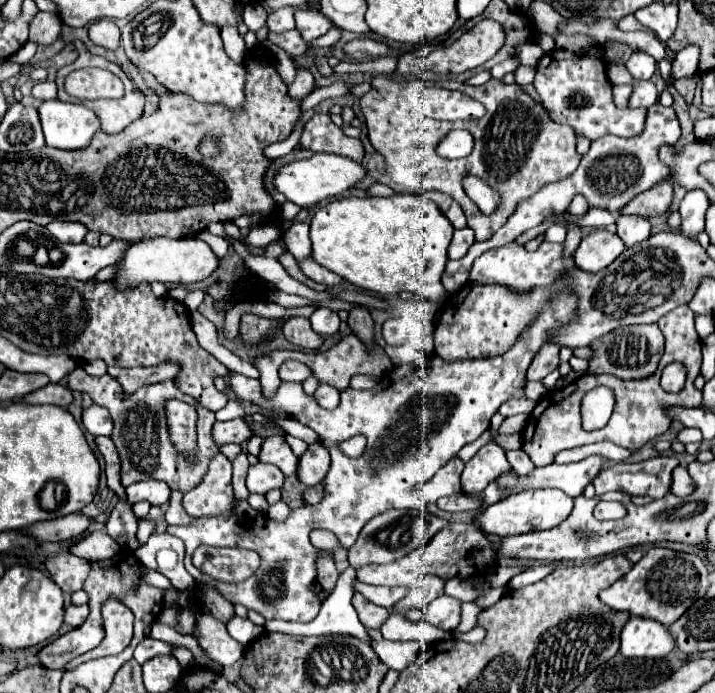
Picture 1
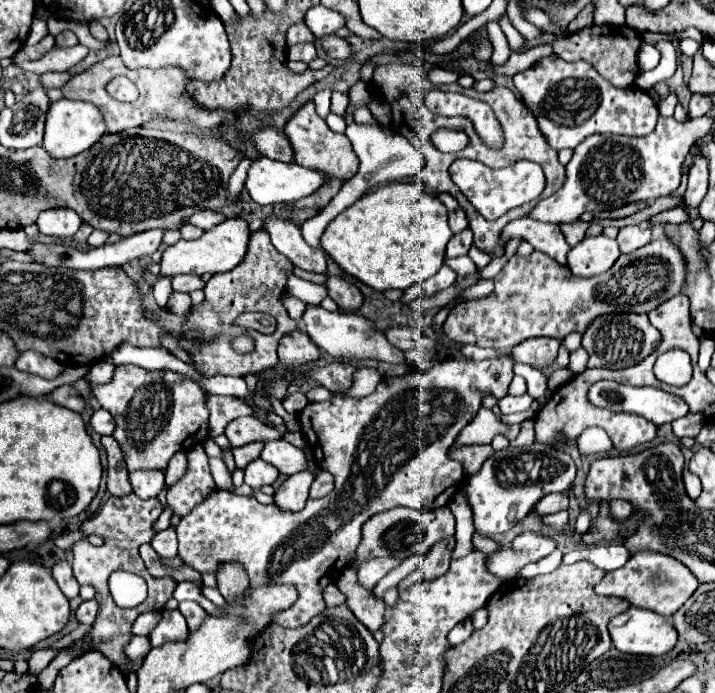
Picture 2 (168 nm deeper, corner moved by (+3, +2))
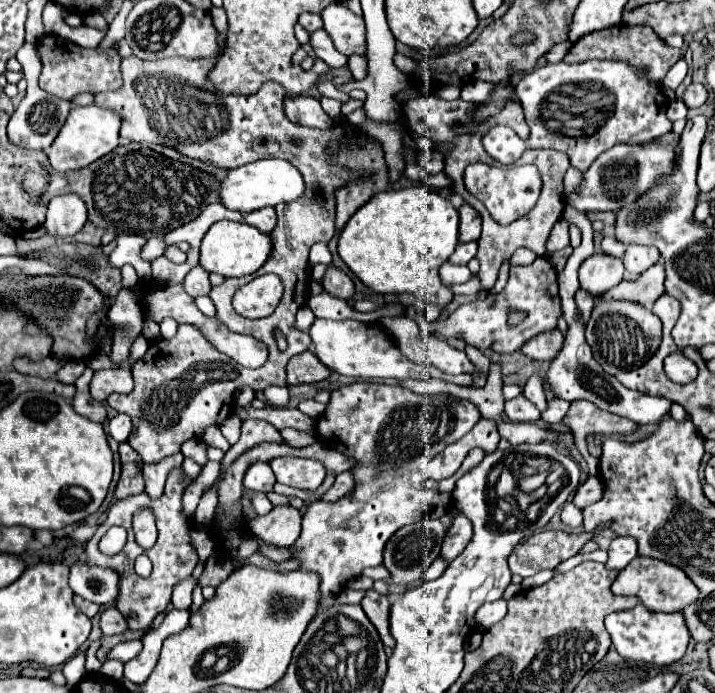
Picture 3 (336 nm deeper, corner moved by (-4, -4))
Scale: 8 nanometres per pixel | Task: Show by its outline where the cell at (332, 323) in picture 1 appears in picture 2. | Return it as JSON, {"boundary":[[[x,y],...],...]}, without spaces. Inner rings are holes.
{"boundary":[[[308,305],[304,311],[304,325],[310,339],[328,355],[336,359],[378,359],[386,363],[404,363],[404,353],[396,347],[392,347],[382,331],[376,331],[372,323],[358,315],[358,313],[340,313],[340,311],[326,311],[320,305]]]}

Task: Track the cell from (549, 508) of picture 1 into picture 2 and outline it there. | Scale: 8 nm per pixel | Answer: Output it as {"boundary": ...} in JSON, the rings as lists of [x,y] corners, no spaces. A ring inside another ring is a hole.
{"boundary":[[[550,493],[550,495],[544,495],[532,507],[530,513],[546,517],[546,515],[552,515],[552,513],[558,513],[558,511],[564,511],[564,509],[568,509],[568,495],[566,493]]]}

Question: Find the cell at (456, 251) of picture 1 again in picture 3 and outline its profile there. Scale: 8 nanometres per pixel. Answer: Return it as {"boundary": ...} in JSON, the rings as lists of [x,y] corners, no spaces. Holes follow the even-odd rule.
{"boundary":[[[473,241],[457,245],[453,255],[449,257],[449,263],[453,263],[453,265],[467,265],[475,257],[475,253],[477,253],[477,243],[473,243]]]}

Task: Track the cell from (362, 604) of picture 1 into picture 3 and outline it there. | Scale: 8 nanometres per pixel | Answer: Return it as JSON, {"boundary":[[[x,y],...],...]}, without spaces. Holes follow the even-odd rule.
{"boundary":[[[369,589],[361,601],[361,607],[363,607],[365,615],[371,619],[371,623],[375,625],[375,629],[379,631],[383,645],[393,649],[395,639],[391,637],[391,631],[389,631],[389,607],[391,607],[391,603],[389,603],[387,595],[381,595],[381,593]]]}

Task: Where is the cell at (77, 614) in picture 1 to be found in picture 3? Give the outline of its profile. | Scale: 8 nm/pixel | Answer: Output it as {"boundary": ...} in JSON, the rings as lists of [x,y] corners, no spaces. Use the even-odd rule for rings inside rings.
{"boundary":[[[111,607],[101,613],[101,629],[103,635],[119,635],[125,633],[129,627],[127,627],[127,619],[115,607]]]}

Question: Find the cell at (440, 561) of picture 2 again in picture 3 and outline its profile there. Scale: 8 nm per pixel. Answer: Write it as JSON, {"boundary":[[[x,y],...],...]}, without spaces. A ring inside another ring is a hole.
{"boundary":[[[453,507],[453,521],[451,521],[451,527],[449,527],[447,535],[445,535],[441,557],[445,557],[447,561],[453,561],[467,547],[471,537],[473,537],[471,521],[461,511],[457,511]]]}

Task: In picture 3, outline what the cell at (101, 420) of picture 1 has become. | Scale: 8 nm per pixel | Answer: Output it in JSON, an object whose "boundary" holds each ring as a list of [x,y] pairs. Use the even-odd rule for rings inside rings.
{"boundary":[[[119,413],[119,415],[115,415],[111,421],[109,421],[109,433],[111,433],[111,437],[115,439],[115,441],[127,441],[127,437],[129,437],[129,433],[131,433],[131,427],[133,427],[133,423],[131,423],[131,417],[129,415],[125,415],[125,413]]]}

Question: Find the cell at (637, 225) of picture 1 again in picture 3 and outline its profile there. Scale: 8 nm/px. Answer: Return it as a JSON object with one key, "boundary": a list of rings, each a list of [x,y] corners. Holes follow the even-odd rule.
{"boundary":[[[629,245],[623,255],[623,265],[629,273],[641,275],[649,267],[653,267],[659,261],[659,251],[655,247],[643,247],[643,245]]]}

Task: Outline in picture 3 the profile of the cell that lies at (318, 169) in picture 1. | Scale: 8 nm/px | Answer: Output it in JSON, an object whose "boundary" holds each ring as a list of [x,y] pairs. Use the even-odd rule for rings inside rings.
{"boundary":[[[261,159],[243,167],[231,169],[219,185],[219,203],[231,211],[251,213],[261,207],[275,207],[283,201],[293,201],[303,195],[305,181],[301,173],[285,159]]]}

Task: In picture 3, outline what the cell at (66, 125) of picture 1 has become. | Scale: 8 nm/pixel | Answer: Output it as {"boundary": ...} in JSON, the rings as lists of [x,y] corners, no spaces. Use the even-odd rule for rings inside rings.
{"boundary":[[[89,105],[89,107],[73,107],[71,117],[67,117],[67,125],[59,131],[59,137],[53,141],[49,149],[49,161],[55,171],[71,171],[71,169],[83,169],[103,155],[111,153],[117,147],[119,139],[119,127],[121,127],[121,117],[111,111],[103,109],[99,105]]]}

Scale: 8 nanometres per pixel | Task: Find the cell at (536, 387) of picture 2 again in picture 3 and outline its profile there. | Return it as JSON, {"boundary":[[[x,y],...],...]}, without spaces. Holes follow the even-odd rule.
{"boundary":[[[531,377],[529,379],[529,383],[525,385],[525,397],[529,401],[533,401],[537,407],[539,407],[539,403],[547,401],[547,397],[545,397],[545,385],[543,385],[541,377]]]}

